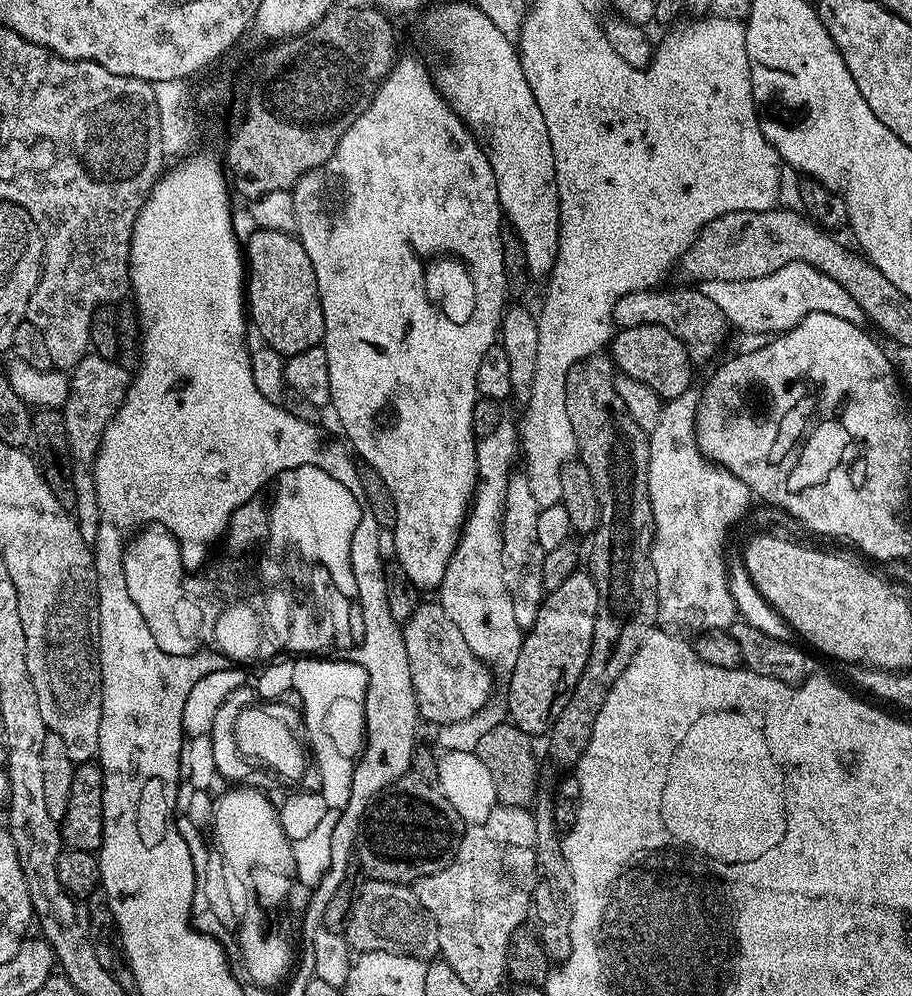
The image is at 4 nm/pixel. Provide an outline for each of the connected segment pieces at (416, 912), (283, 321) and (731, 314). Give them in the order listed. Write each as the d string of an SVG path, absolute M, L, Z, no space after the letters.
M365 879L355 893L347 920L352 923L352 943L356 947L402 954L425 962L435 961L440 956L440 928L430 910L418 902L415 891L409 885Z
M256 228L246 240L246 312L255 335L265 340L279 356L302 354L302 350L317 347L324 339L324 315L318 294L318 278L310 266L310 254L291 232Z
M797 260L762 278L750 278L742 282L706 280L699 285L698 291L710 298L710 302L714 302L718 310L722 310L729 325L734 324L742 331L753 332L756 336L767 337L769 334L789 332L810 314L834 314L834 318L859 325L863 325L866 320L858 302L854 302L854 298L850 298L850 294L842 286L838 286L834 278Z

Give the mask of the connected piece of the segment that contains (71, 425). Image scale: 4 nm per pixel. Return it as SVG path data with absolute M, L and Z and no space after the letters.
M89 354L78 362L78 366L71 369L69 382L69 396L62 407L64 413L64 425L66 426L66 438L70 442L70 454L72 455L72 473L74 474L74 494L76 495L76 507L74 519L78 526L78 534L87 544L95 545L98 526L100 525L100 511L98 510L98 494L92 477L92 467L96 461L96 455L100 449L100 443L104 437L104 431L108 429L108 423L116 417L116 411L122 406L122 402L128 393L130 372L116 360L107 360L95 354Z

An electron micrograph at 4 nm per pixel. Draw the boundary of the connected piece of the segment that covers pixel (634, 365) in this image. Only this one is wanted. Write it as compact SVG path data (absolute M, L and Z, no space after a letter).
M643 324L617 331L610 341L610 359L621 373L644 383L664 402L678 398L678 394L694 384L694 365L688 357L686 346L681 340L674 338L670 330L657 324Z

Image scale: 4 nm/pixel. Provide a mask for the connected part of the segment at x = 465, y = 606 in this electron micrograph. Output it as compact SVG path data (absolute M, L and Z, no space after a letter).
M502 418L495 428L493 433L488 434L485 438L477 441L476 443L476 489L473 492L473 504L469 509L468 515L465 517L464 527L461 528L460 539L456 542L456 549L454 554L450 558L450 562L446 566L446 574L442 578L440 587L438 589L438 602L446 610L446 614L450 618L450 622L454 622L454 626L458 626L462 630L462 638L466 641L466 646L470 646L470 650L474 651L476 657L482 660L484 663L493 666L497 671L499 670L503 673L502 675L511 675L514 668L514 664L518 660L518 654L521 653L521 642L524 637L523 629L521 629L514 619L514 610L510 603L509 591L506 590L506 582L503 577L502 570L502 534L501 534L501 514L503 512L503 502L505 496L506 486L508 485L508 477L512 474L513 468L512 464L514 458L519 455L520 452L520 440L519 440L519 429L517 425L512 424L508 421L508 418Z

